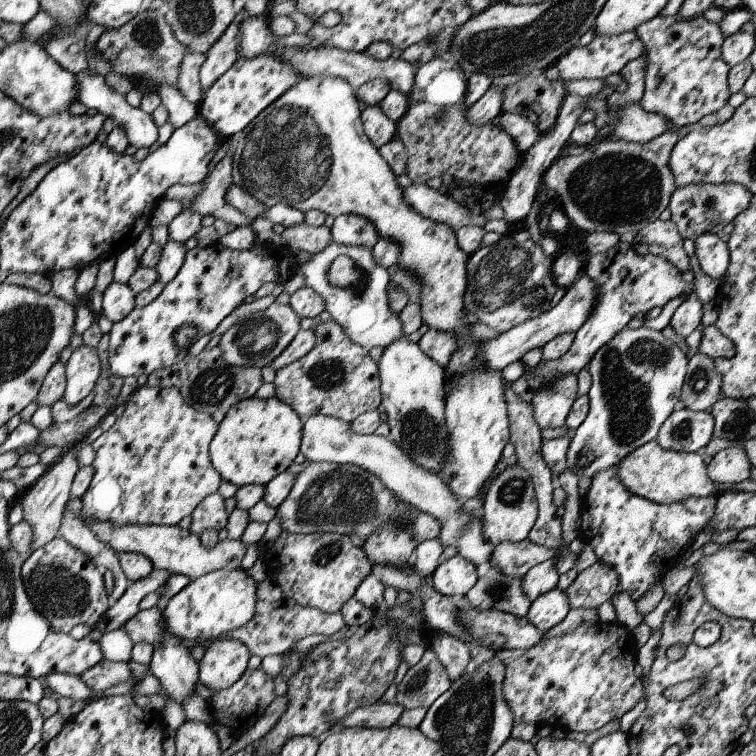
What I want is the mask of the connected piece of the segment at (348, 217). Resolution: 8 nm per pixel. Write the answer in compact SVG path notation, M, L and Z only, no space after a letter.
M342 214L336 217L331 228L331 236L333 242L338 244L364 248L374 248L379 240L376 226L368 218L356 214Z

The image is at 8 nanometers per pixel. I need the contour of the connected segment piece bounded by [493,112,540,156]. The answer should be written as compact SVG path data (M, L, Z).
M502 112L493 119L493 124L509 134L522 156L530 151L530 148L540 138L535 124L517 113Z

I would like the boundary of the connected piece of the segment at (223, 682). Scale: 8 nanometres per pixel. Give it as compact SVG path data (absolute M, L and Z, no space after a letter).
M219 638L218 640L214 640L213 644L206 649L204 656L198 658L199 682L216 693L227 690L246 672L250 658L251 655L248 648L242 642L235 639Z

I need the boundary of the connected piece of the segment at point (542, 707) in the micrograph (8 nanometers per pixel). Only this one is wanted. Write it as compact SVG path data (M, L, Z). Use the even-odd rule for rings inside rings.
M598 620L591 626L578 626L573 632L554 636L550 640L540 642L530 649L503 649L492 651L487 647L477 645L476 642L468 644L471 653L468 672L475 667L490 661L491 658L499 659L505 667L505 678L502 684L502 693L506 704L513 713L513 724L532 724L536 728L551 727L560 732L564 728L566 732L590 733L602 728L614 719L621 718L632 710L644 696L642 678L634 673L637 665L639 649L636 648L634 638L630 630L622 624L602 624Z

